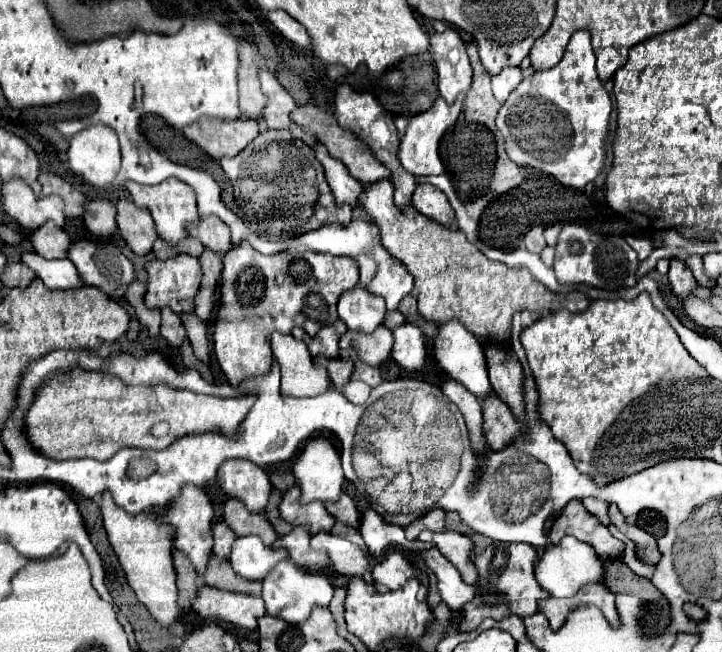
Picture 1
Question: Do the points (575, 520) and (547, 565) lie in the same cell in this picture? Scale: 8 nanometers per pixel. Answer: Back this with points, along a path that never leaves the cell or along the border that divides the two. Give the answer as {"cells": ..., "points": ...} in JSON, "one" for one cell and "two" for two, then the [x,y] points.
{"cells":"two","points":[[551,543],[559,544],[562,538],[569,535],[573,536],[576,540],[592,546],[596,554],[606,562]]}

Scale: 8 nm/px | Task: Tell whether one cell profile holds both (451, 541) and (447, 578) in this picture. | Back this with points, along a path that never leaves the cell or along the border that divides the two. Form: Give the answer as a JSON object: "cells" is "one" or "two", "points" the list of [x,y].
{"cells":"two","points":[[434,547],[438,548],[457,568],[457,571],[461,574],[461,579],[466,584],[475,585]]}

